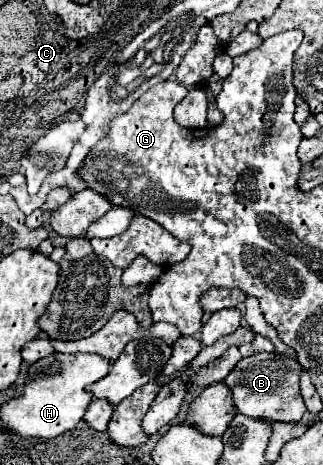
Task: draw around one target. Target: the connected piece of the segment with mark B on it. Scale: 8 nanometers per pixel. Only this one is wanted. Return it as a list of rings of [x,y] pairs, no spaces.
[[[258,352],[254,356],[242,358],[236,368],[228,374],[226,384],[232,390],[232,398],[240,414],[250,418],[266,418],[270,422],[300,422],[306,412],[298,388],[300,370],[302,366],[294,358],[282,356],[278,352]]]

